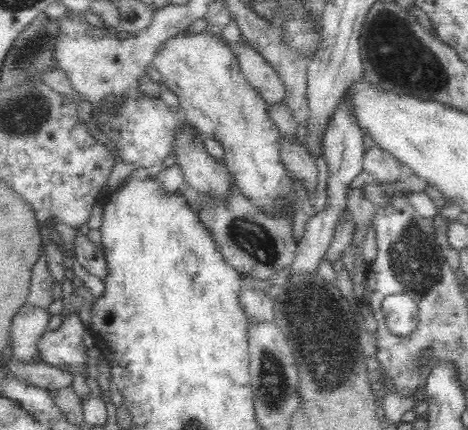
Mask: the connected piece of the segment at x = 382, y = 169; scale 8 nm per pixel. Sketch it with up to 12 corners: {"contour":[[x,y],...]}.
{"contour":[[376,146],[365,152],[363,170],[396,184],[411,173]]}

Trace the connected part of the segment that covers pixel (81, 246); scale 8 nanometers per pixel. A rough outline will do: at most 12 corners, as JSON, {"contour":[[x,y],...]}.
{"contour":[[81,232],[75,252],[80,265],[106,281],[111,269],[105,248]]}

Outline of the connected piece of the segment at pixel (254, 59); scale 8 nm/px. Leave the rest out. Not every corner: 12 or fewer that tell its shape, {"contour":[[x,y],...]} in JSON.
{"contour":[[233,45],[244,77],[265,101],[285,96],[283,80],[256,51]]}

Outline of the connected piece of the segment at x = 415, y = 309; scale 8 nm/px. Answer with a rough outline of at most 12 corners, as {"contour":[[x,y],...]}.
{"contour":[[408,294],[383,304],[390,330],[407,335],[417,328],[419,307]]}

